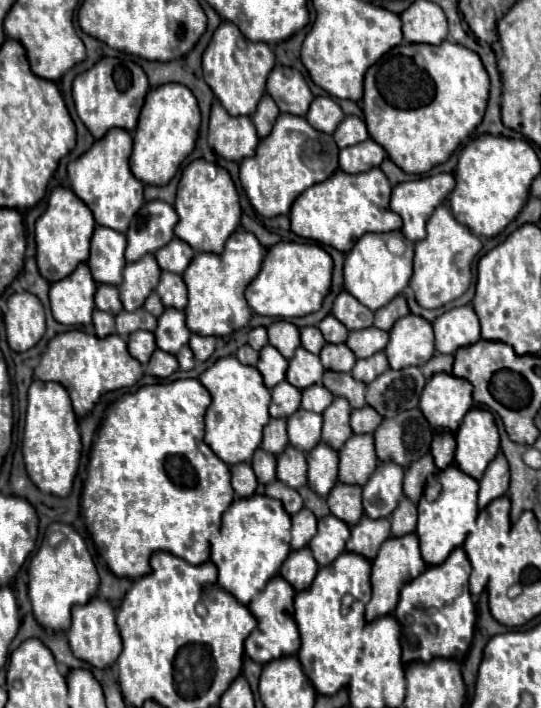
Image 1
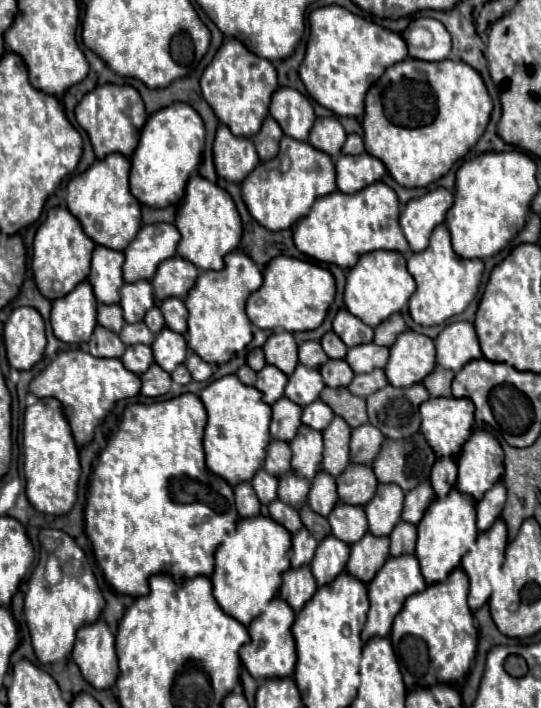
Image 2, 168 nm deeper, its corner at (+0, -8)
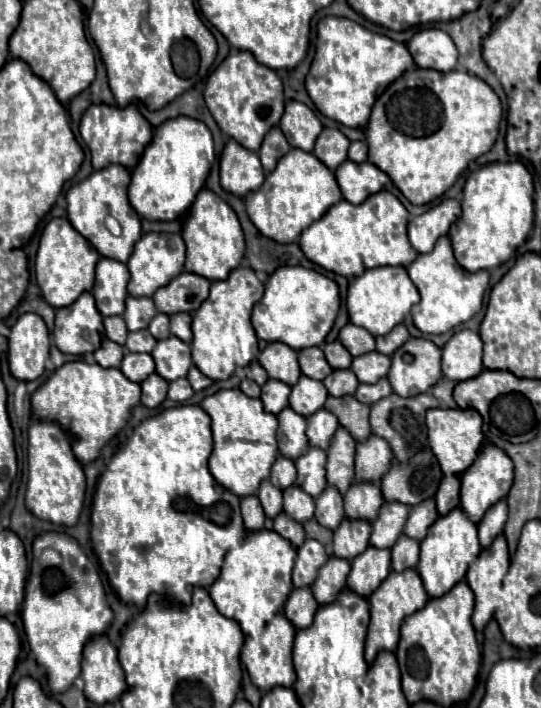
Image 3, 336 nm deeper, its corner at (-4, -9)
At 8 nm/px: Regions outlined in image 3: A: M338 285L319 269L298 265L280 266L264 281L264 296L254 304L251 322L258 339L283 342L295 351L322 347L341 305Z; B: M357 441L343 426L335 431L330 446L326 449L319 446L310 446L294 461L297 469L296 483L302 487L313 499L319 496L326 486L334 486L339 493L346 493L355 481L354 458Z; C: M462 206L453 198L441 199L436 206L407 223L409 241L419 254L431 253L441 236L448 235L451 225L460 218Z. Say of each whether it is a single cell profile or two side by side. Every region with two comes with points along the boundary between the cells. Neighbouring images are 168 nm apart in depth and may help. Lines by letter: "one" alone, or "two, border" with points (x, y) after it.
A: one
B: two, border (326, 449), (325, 480), (328, 485)
C: one

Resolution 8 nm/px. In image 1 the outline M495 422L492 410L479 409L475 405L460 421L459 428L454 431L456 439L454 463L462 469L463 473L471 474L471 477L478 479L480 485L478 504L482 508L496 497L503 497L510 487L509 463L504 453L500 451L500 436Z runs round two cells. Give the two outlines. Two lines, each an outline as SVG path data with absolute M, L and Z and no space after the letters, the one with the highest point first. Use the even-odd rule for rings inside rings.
M475 405L460 421L454 431L456 451L454 463L463 473L481 479L487 465L500 451L500 436L492 410L479 409Z
M502 451L495 454L494 460L487 465L486 472L478 480L478 504L479 507L488 505L496 497L503 497L510 487L510 468L507 458Z

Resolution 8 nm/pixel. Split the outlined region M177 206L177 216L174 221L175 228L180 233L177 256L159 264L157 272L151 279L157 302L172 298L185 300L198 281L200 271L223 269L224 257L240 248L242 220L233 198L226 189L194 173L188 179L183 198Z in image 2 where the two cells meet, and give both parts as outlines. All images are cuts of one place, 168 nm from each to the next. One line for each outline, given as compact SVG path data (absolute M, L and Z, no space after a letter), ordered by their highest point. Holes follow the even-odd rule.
M194 173L188 179L183 198L177 206L174 221L180 233L177 255L190 261L200 271L223 269L224 257L240 248L242 238L242 220L229 192Z
M178 255L166 259L151 279L154 298L157 302L172 298L185 300L198 281L199 273L195 265Z

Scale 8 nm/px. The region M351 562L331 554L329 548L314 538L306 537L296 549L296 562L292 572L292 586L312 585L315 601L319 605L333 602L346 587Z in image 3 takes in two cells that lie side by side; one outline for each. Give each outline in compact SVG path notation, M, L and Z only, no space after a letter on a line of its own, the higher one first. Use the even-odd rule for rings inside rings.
M306 537L302 546L296 549L296 562L292 572L292 586L312 585L318 577L319 569L327 562L331 552L314 538Z
M331 554L327 562L323 564L322 569L319 569L318 577L312 583L315 601L322 605L336 600L340 591L346 587L350 571L350 560Z

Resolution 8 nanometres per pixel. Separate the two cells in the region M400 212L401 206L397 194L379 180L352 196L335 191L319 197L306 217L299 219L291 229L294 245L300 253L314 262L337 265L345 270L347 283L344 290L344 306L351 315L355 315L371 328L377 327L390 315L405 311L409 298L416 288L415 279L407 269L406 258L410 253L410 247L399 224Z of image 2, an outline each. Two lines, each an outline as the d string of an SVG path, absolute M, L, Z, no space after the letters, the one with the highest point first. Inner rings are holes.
M376 181L352 196L335 191L315 200L311 211L291 229L294 245L310 260L322 265L353 269L362 255L373 251L396 251L409 255L410 247L399 224L401 206L391 187Z
M378 250L362 255L353 269L346 272L344 306L365 325L374 328L394 313L407 309L416 284L407 269L407 255L396 251Z

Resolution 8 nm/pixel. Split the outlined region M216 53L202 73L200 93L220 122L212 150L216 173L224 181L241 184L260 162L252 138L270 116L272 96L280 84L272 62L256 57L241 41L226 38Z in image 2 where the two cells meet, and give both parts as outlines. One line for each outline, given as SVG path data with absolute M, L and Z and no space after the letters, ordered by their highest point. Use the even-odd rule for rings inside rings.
M226 38L216 53L202 73L200 93L220 124L225 124L236 136L253 138L261 130L266 117L270 116L272 96L280 88L276 69L272 62L256 57L236 39Z
M225 124L217 128L212 152L217 175L229 183L241 184L260 162L252 138L234 135Z

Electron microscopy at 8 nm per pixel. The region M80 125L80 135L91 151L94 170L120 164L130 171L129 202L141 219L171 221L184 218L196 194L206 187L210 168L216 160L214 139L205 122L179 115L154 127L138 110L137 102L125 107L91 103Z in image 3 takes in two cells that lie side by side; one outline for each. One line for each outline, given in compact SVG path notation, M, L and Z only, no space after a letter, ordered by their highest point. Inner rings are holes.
M132 102L125 107L91 103L82 115L80 125L80 135L91 151L94 170L101 170L111 164L120 164L130 171L142 158L143 151L152 140L154 132L154 126L151 126L138 110L137 102Z
M176 116L154 127L152 140L142 158L130 170L128 197L141 219L171 221L184 218L196 194L206 187L210 168L216 160L214 139L205 122L190 116Z

